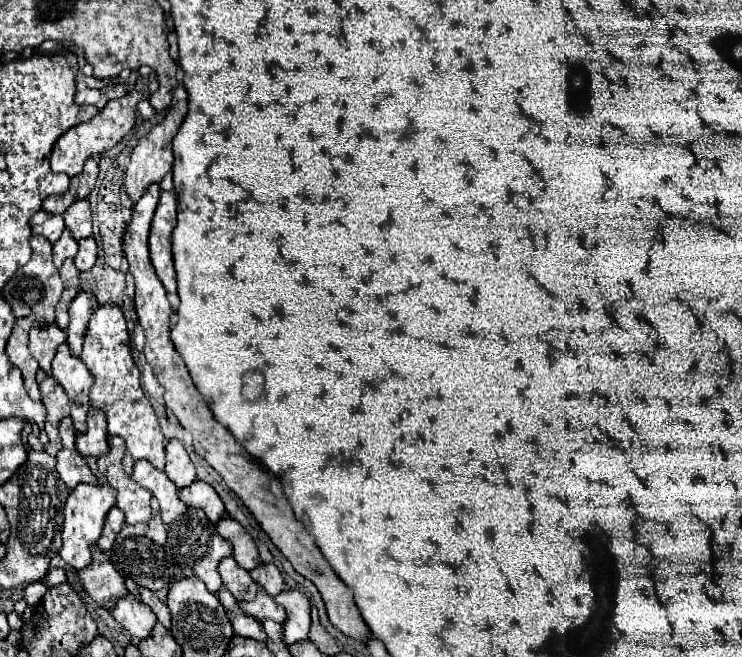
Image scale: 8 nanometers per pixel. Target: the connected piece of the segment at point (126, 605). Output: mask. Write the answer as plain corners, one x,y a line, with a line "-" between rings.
127,594
125,598
121,598
115,608
111,610
111,616
135,638
135,640
143,640
151,634
151,628
155,626
157,618
151,612
151,608
147,608
147,604
137,602
133,598
133,594

